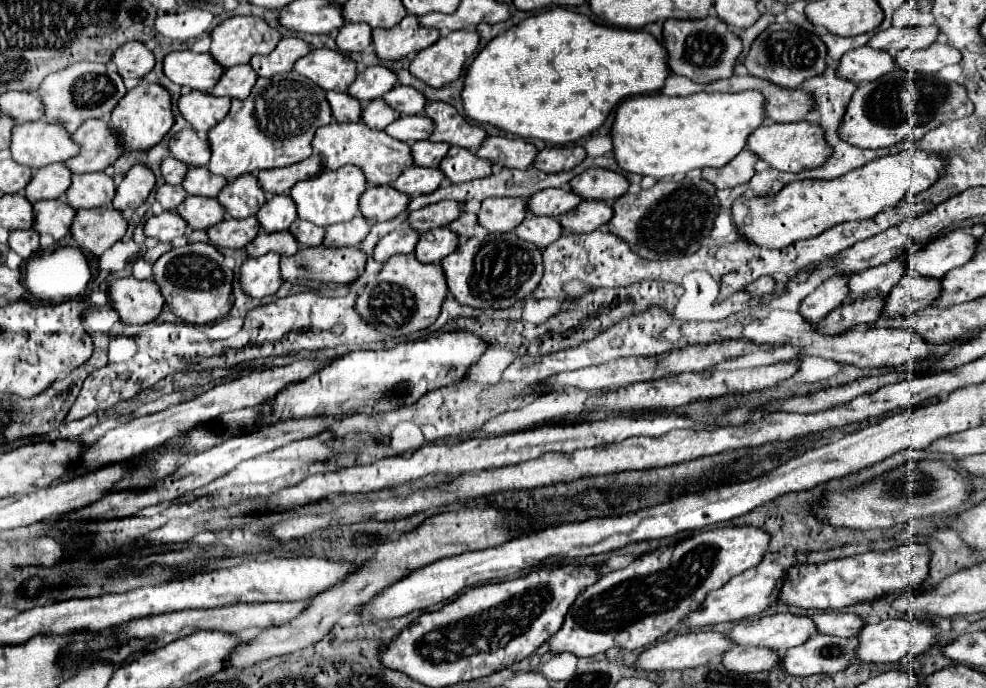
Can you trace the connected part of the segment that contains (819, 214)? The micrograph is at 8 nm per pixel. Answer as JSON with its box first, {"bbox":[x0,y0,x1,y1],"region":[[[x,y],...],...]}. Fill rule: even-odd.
{"bbox":[731,151,945,249],"region":[[[901,151],[897,155],[885,155],[875,159],[843,177],[821,181],[803,179],[785,185],[773,195],[741,195],[731,207],[731,217],[739,235],[759,247],[783,249],[799,239],[817,237],[819,233],[839,225],[843,221],[861,221],[877,215],[885,207],[897,205],[905,193],[921,193],[937,181],[945,163],[925,151]]]}

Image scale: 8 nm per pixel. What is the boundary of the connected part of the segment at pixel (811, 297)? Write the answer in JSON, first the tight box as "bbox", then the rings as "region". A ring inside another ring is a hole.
{"bbox":[799,275,847,323],"region":[[[833,275],[823,281],[815,291],[811,291],[799,305],[799,315],[809,319],[809,323],[819,323],[829,311],[839,307],[847,297],[847,279],[845,275]]]}

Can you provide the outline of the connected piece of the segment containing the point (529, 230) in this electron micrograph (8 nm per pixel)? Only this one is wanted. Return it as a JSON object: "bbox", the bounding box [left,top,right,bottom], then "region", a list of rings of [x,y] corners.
{"bbox":[515,213,563,249],"region":[[[527,213],[527,217],[521,221],[521,225],[515,229],[515,233],[519,239],[529,241],[543,249],[561,237],[563,227],[557,217],[537,217],[537,215]]]}

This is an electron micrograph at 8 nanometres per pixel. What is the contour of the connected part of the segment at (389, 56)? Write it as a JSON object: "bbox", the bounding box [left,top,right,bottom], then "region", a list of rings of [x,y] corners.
{"bbox":[371,15,439,61],"region":[[[407,15],[391,29],[373,29],[371,39],[375,55],[381,61],[397,61],[433,45],[439,39],[439,33],[429,27],[419,27],[417,17]]]}

